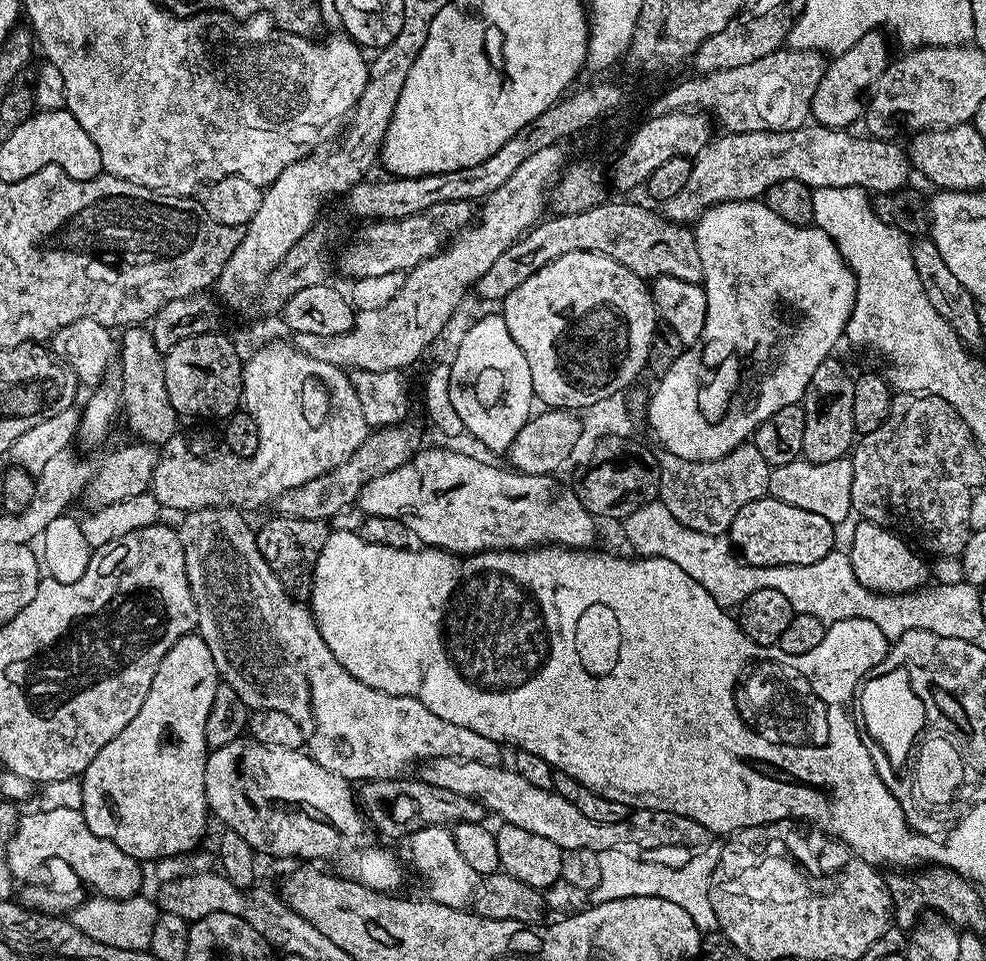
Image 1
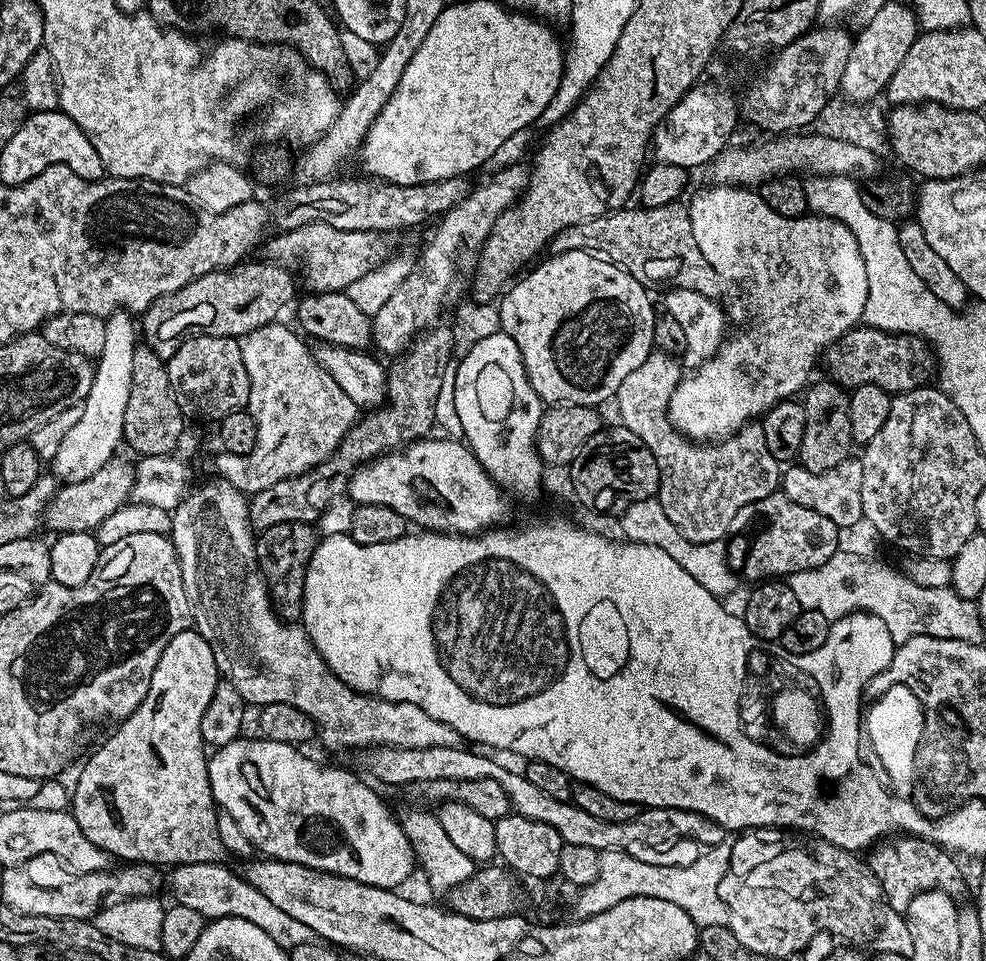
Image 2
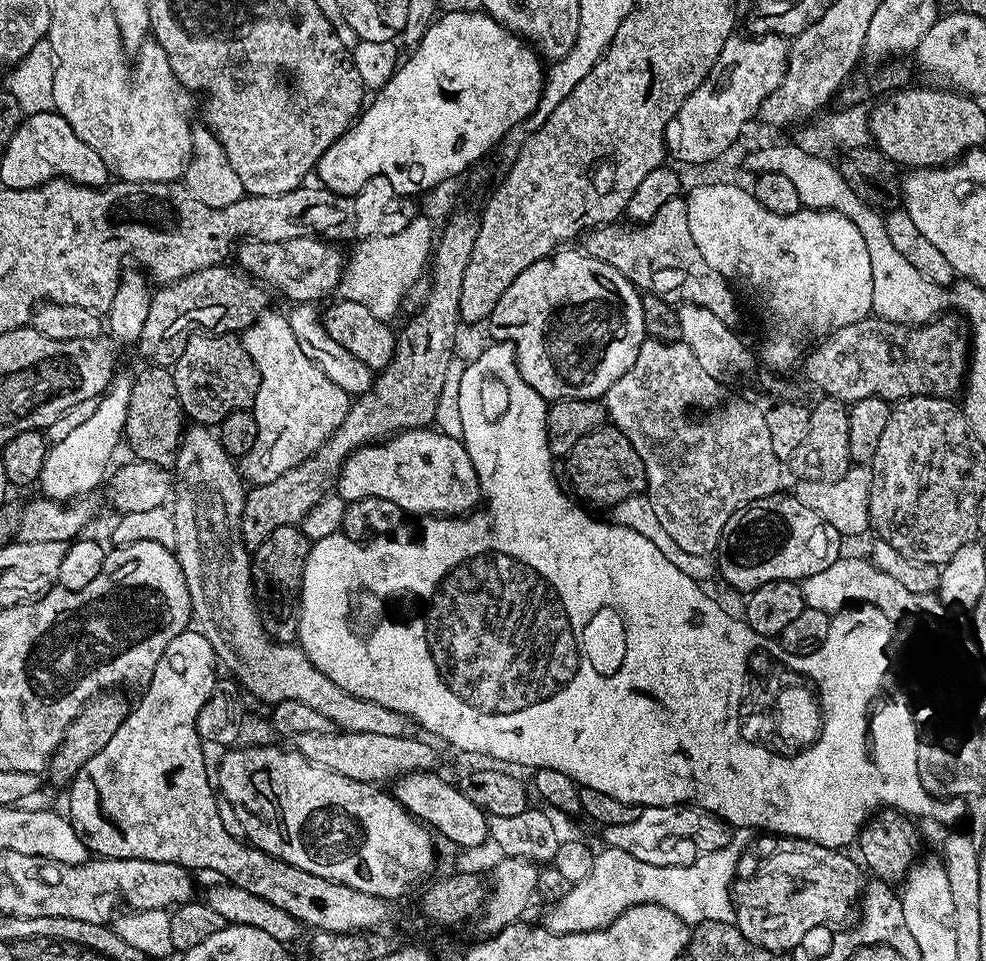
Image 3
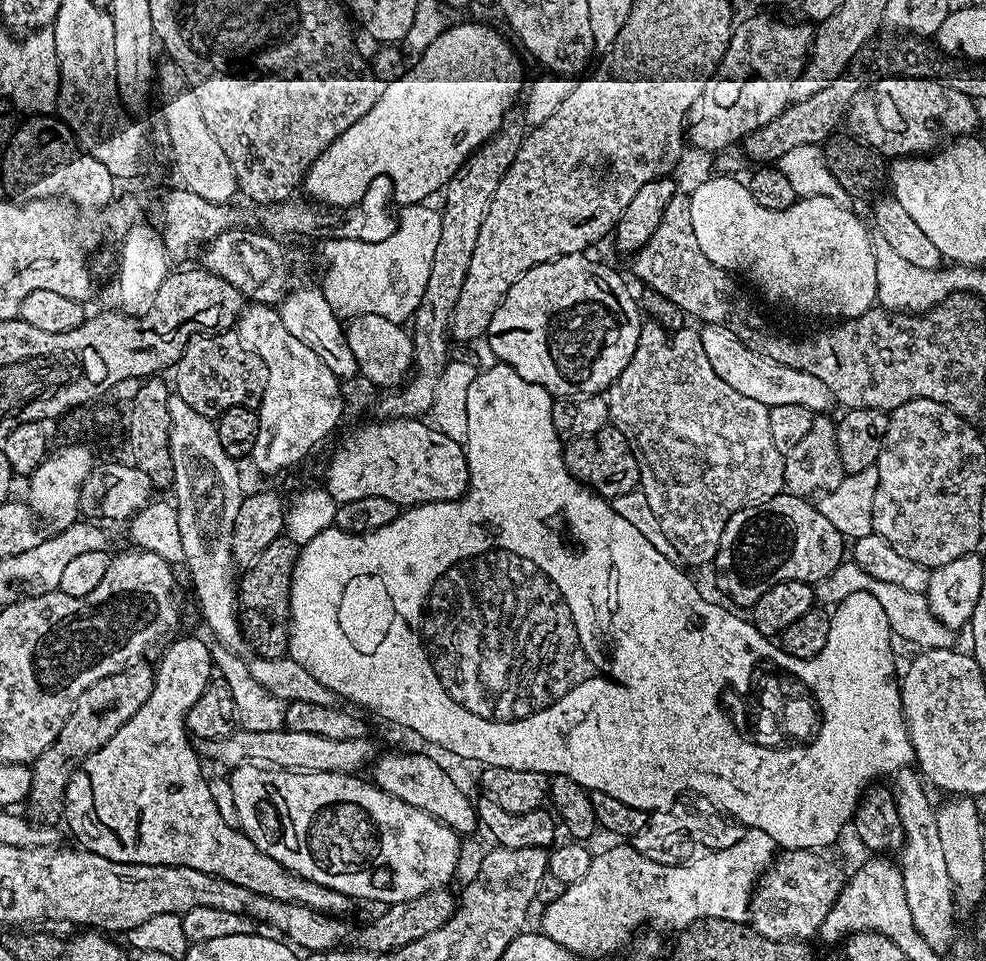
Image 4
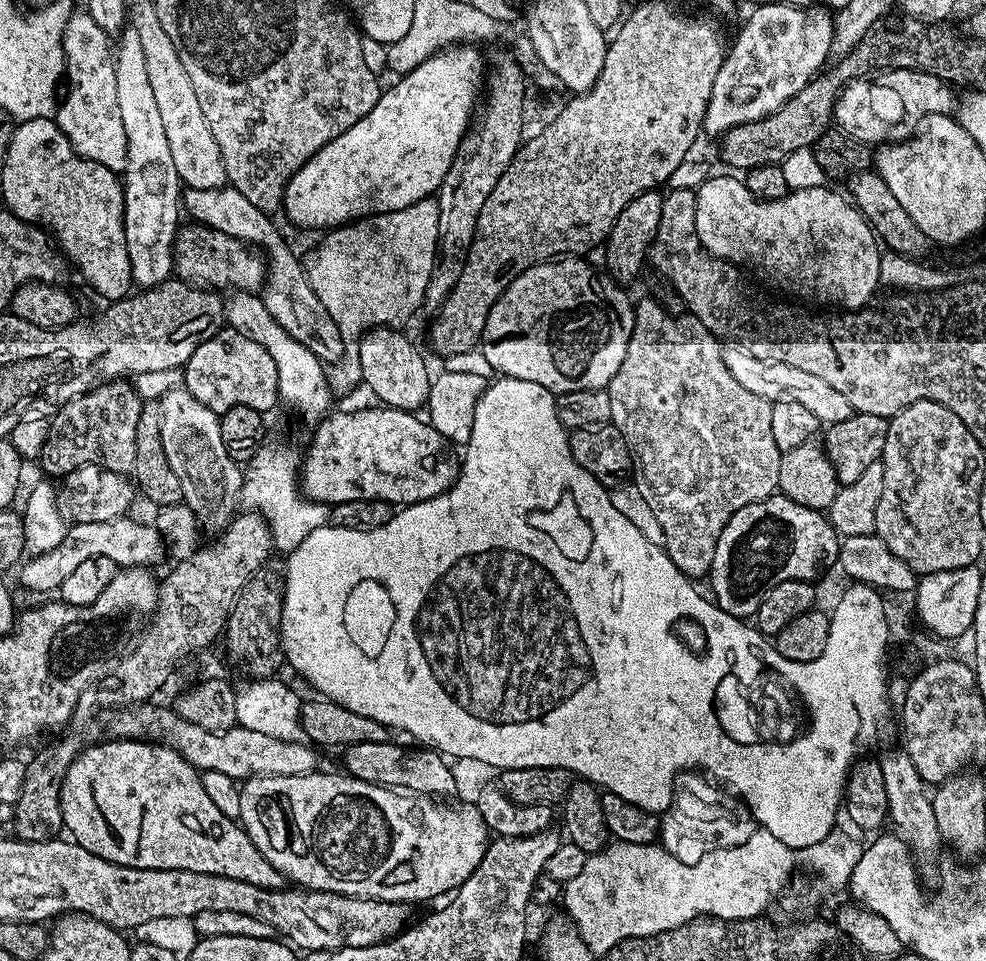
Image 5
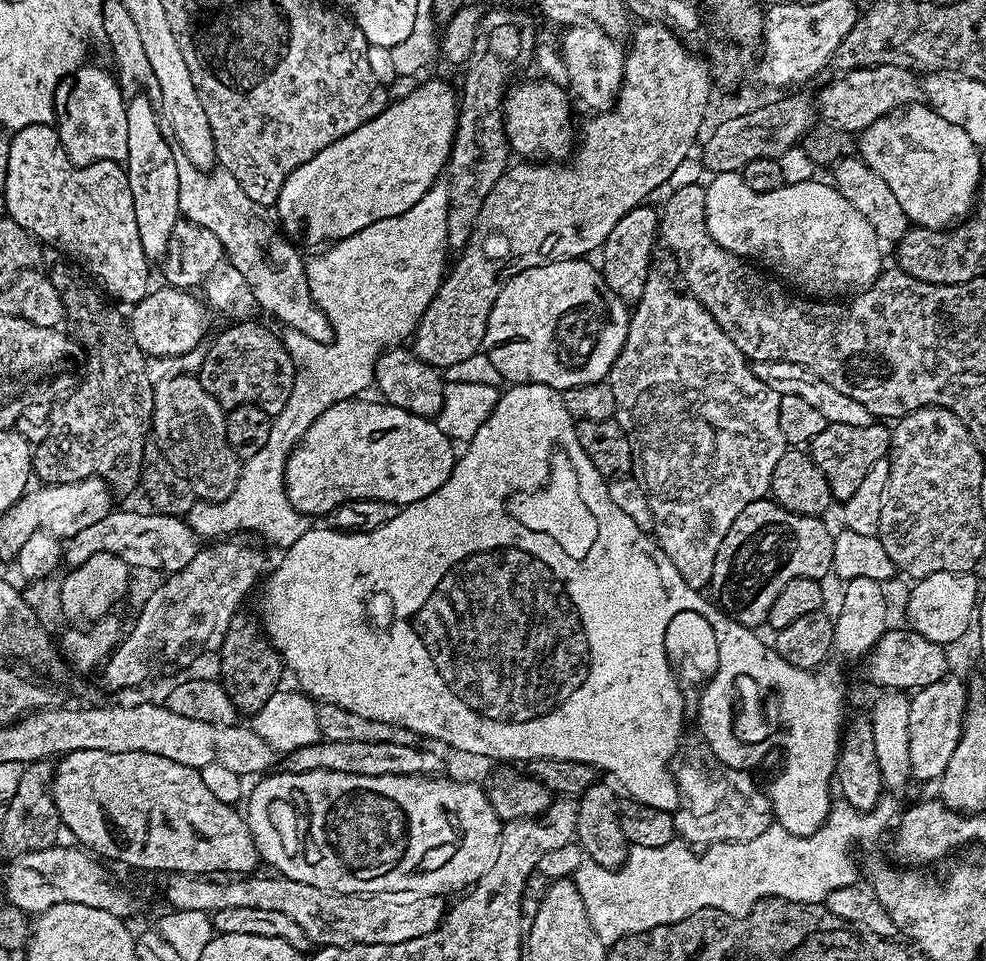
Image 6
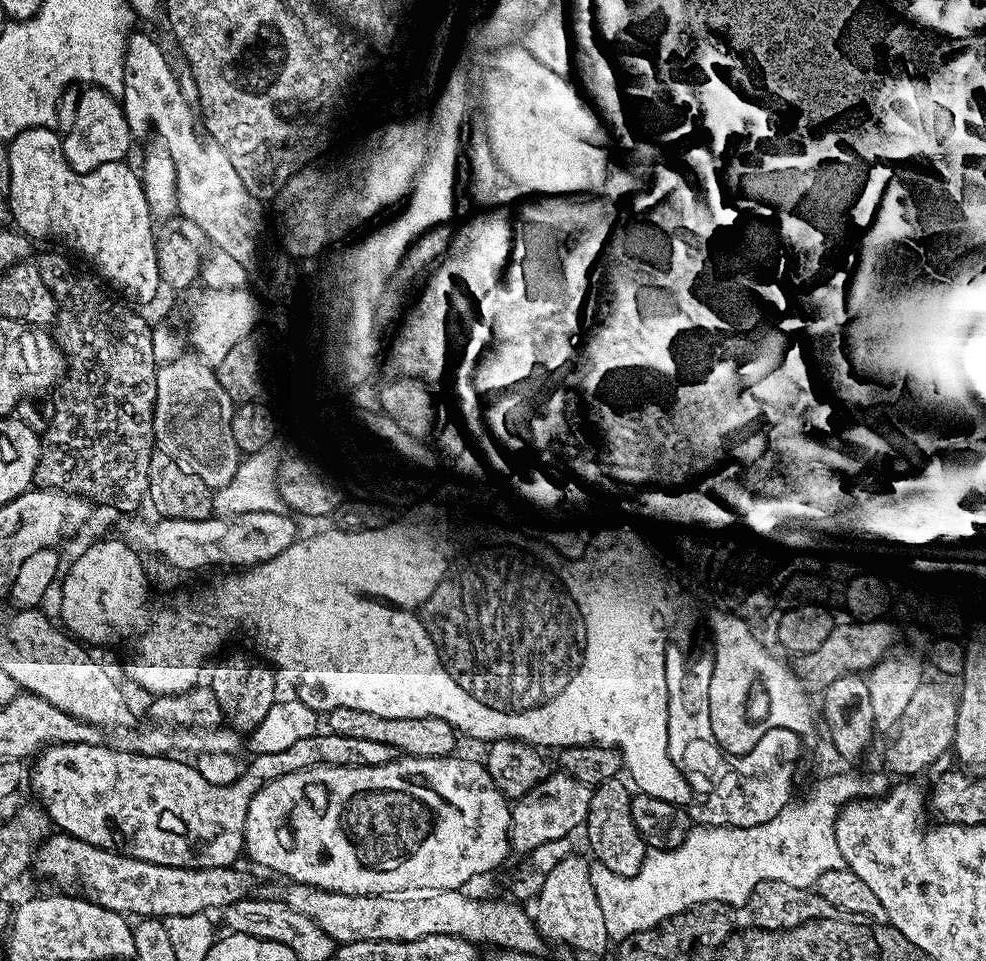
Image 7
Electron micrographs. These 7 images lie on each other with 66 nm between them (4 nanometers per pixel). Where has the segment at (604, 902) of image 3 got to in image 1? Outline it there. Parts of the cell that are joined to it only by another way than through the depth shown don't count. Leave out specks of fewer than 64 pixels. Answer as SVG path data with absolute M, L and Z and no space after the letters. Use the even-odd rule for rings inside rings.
M713 839L706 848L693 853L693 856L683 866L668 866L650 860L642 860L639 855L623 848L611 848L598 852L598 863L602 870L602 879L590 896L595 903L614 902L618 898L658 897L664 901L675 902L682 906L701 933L715 933L719 929L717 915L709 898L709 882L719 869L719 862L724 846L724 840Z

